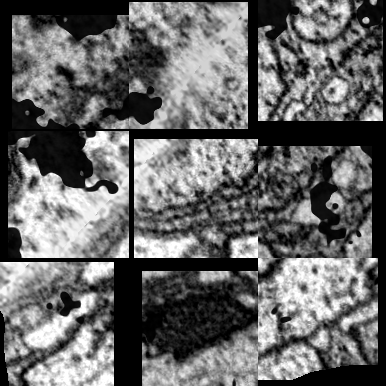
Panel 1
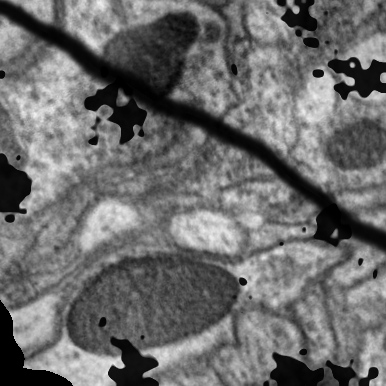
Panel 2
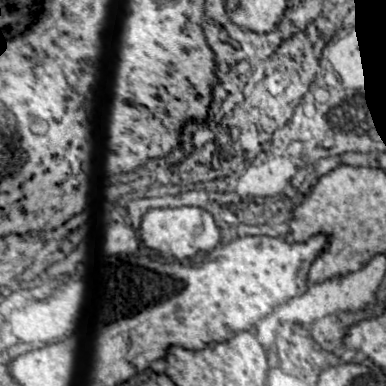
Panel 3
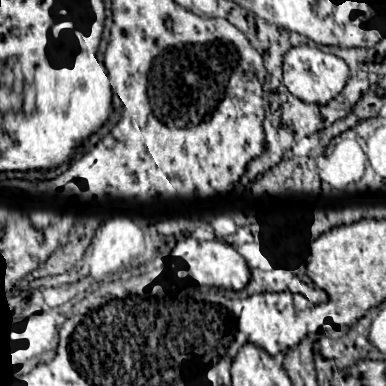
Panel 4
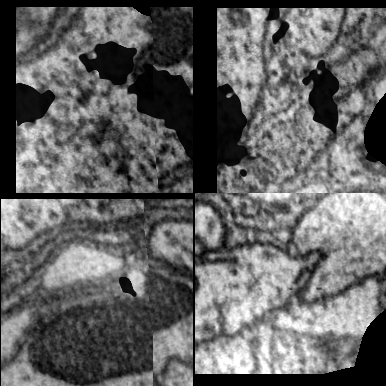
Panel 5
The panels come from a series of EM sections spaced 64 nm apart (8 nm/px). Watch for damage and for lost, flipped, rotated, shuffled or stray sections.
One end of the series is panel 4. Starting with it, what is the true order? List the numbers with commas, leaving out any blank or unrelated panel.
4, 2, 5, 3, 1

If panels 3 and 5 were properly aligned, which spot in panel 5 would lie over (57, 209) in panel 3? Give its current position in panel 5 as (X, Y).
(19, 232)

